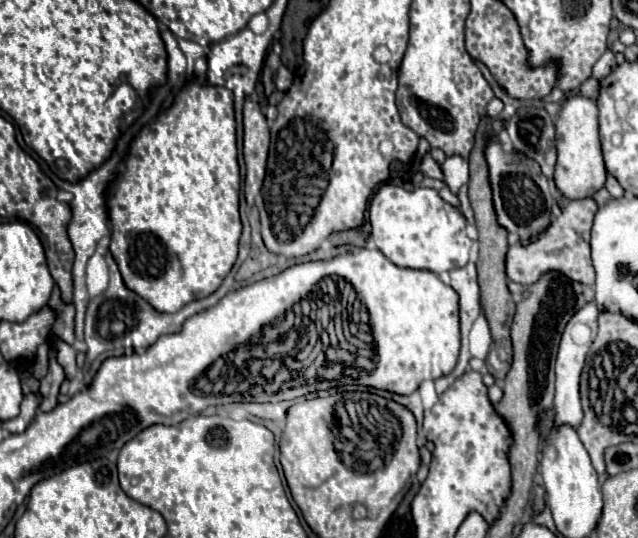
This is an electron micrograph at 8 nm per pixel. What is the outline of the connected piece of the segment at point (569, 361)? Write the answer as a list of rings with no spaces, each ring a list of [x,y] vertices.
[[[588,302],[584,308],[580,308],[570,322],[566,324],[566,330],[562,334],[560,350],[558,350],[558,360],[556,360],[556,396],[554,396],[554,428],[558,426],[572,426],[574,430],[580,428],[582,424],[582,404],[580,404],[580,392],[578,392],[578,380],[580,372],[586,360],[586,354],[590,350],[590,344],[594,342],[596,330],[598,330],[598,308],[594,302]]]

